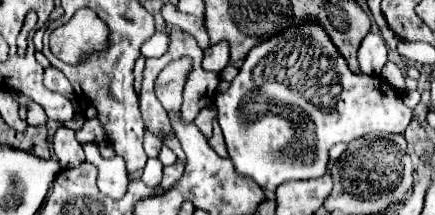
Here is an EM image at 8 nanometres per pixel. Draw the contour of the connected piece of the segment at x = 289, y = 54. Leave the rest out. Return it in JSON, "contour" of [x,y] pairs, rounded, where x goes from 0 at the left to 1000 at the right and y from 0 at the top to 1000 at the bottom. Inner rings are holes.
{"contour":[[[724,93],[660,130],[646,158],[623,167],[614,195],[577,223],[526,419],[494,447],[494,493],[522,707],[545,800],[577,819],[595,865],[618,884],[632,884],[660,837],[710,837],[743,819],[752,781],[752,707],[766,670],[798,670],[853,614],[922,623],[949,549],[949,521],[926,484],[922,428],[903,419],[867,353],[834,335],[816,344],[802,326],[798,279],[789,279],[747,130]]]}

